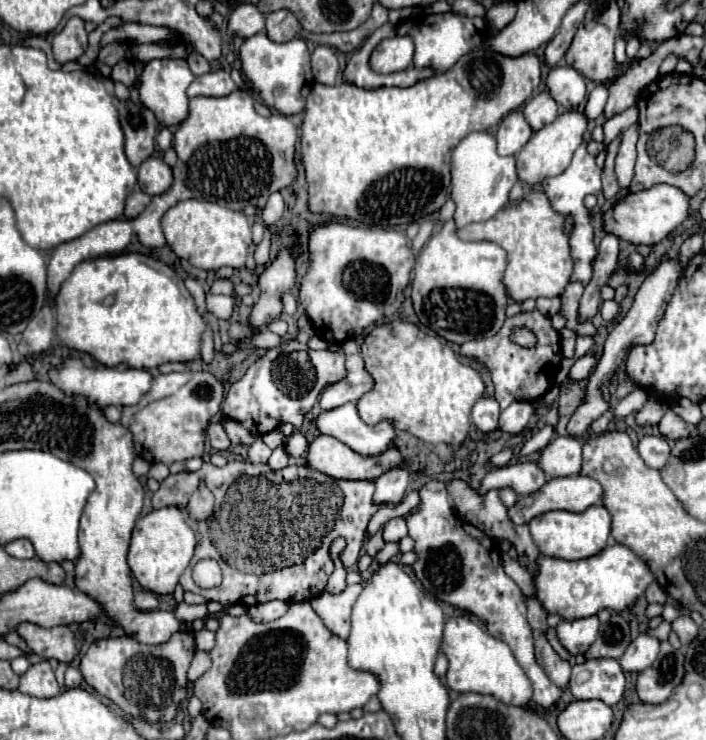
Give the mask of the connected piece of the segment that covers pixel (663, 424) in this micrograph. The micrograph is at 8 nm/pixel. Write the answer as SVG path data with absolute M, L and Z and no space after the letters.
M668 410L664 414L664 418L658 424L658 430L664 438L668 440L680 440L680 438L688 438L688 424L672 410Z

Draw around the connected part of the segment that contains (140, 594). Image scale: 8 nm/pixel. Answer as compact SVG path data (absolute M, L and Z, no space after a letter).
M138 590L134 592L134 606L138 610L154 610L158 606L158 600L156 600L156 594L148 592L148 590Z

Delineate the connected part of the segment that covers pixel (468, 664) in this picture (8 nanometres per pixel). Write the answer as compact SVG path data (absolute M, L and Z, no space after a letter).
M452 616L444 624L444 634L440 642L440 652L448 658L448 672L446 684L456 692L478 692L490 694L496 700L512 706L528 706L532 700L532 686L526 678L524 670L518 666L510 648L482 630L472 618L468 616Z

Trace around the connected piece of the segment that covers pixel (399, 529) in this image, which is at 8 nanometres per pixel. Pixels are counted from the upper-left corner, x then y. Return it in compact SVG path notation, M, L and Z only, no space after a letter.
M392 518L386 526L384 526L384 540L386 542L398 542L408 534L406 530L406 520L404 518Z

